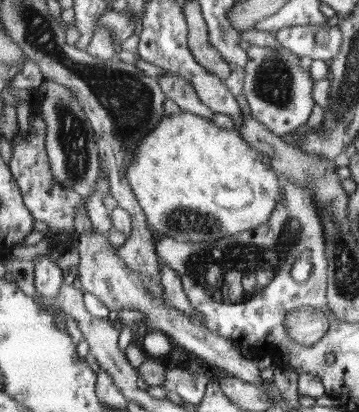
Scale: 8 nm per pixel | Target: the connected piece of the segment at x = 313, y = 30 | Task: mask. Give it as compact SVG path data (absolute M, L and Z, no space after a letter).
M294 26L279 29L275 38L291 49L291 53L306 56L312 60L323 60L330 63L337 58L343 39L340 26Z

